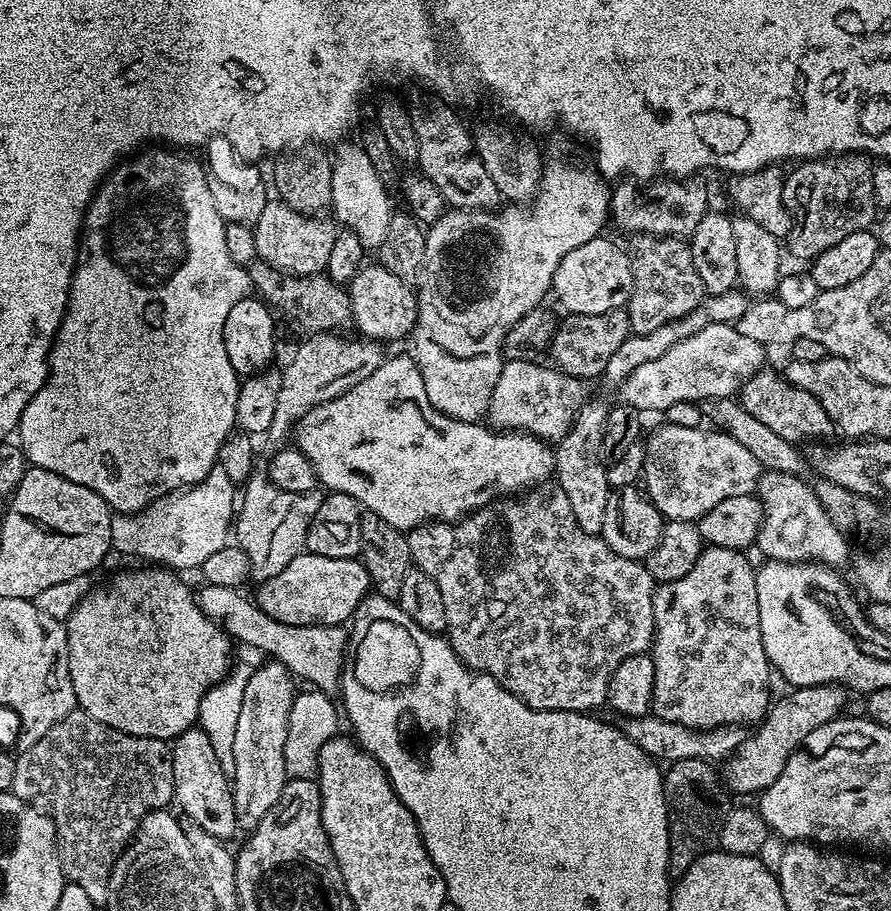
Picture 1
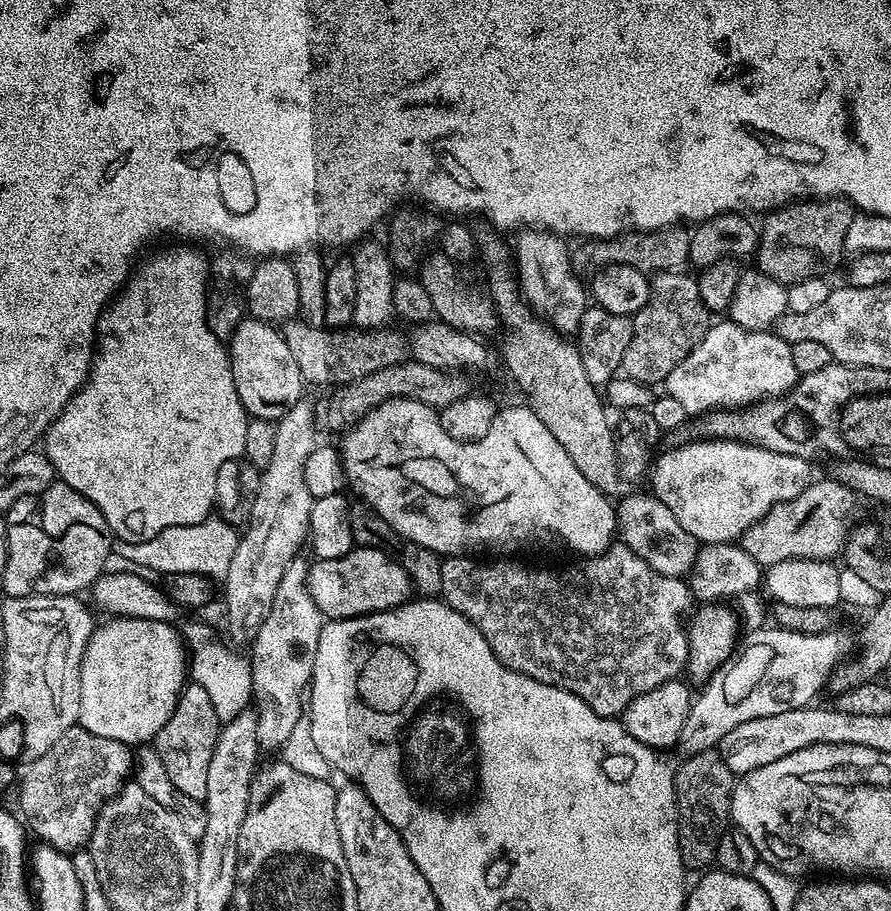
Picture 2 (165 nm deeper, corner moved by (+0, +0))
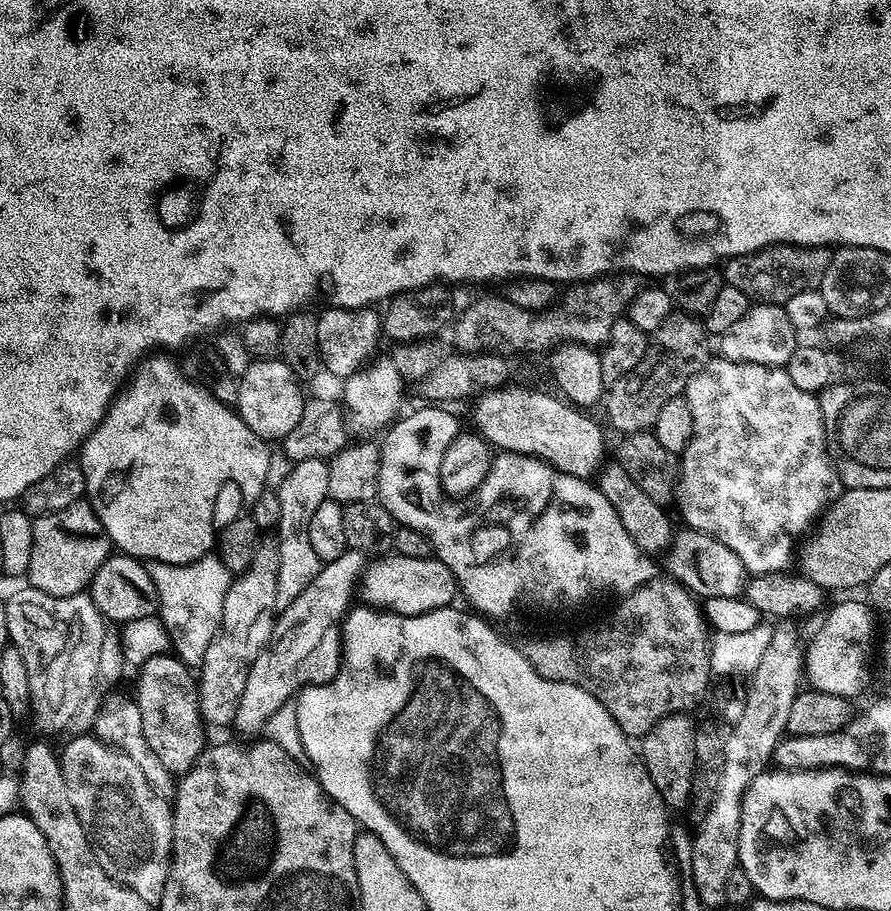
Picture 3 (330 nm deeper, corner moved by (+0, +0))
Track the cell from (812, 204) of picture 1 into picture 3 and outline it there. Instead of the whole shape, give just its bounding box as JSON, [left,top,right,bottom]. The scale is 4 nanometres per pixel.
[723,244,833,306]

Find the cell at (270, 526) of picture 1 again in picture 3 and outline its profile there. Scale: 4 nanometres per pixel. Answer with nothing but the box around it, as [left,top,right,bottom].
[198,543,278,725]

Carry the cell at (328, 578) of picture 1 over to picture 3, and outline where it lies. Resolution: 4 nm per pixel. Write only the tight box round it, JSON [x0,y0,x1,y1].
[358,554,457,616]

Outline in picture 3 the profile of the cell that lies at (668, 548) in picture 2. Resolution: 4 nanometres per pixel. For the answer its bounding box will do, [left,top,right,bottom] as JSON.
[662,526,746,600]

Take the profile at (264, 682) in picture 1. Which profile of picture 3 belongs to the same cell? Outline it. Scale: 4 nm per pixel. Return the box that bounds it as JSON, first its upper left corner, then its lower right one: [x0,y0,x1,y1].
[274,458,328,610]

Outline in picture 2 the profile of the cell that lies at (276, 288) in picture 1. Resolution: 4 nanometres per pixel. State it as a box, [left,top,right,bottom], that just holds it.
[283,318,410,384]

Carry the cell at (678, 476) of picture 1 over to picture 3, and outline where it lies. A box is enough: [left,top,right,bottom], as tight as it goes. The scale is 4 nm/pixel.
[674,358,842,573]

